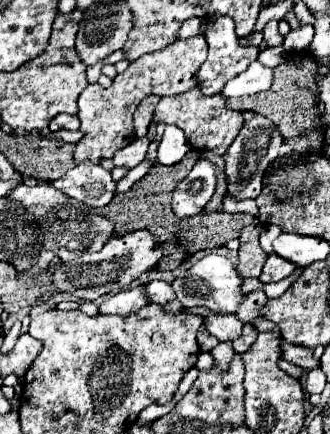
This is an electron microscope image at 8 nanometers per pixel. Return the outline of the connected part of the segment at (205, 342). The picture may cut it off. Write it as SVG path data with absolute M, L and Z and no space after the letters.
M205 327L199 329L199 333L197 333L197 341L199 341L201 351L211 351L211 349L217 345L217 337L213 337L211 333L207 333Z

